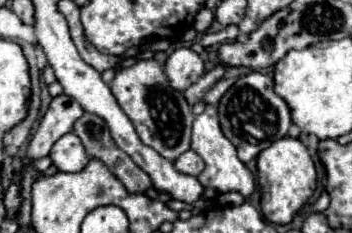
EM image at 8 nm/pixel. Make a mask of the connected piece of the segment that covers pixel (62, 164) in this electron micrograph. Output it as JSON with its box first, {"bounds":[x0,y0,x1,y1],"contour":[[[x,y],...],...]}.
{"bounds":[49,132,89,172],"contour":[[[73,132],[61,136],[53,144],[49,156],[51,156],[53,164],[57,166],[57,170],[61,170],[61,172],[81,172],[85,168],[85,164],[89,162],[81,140]]]}

